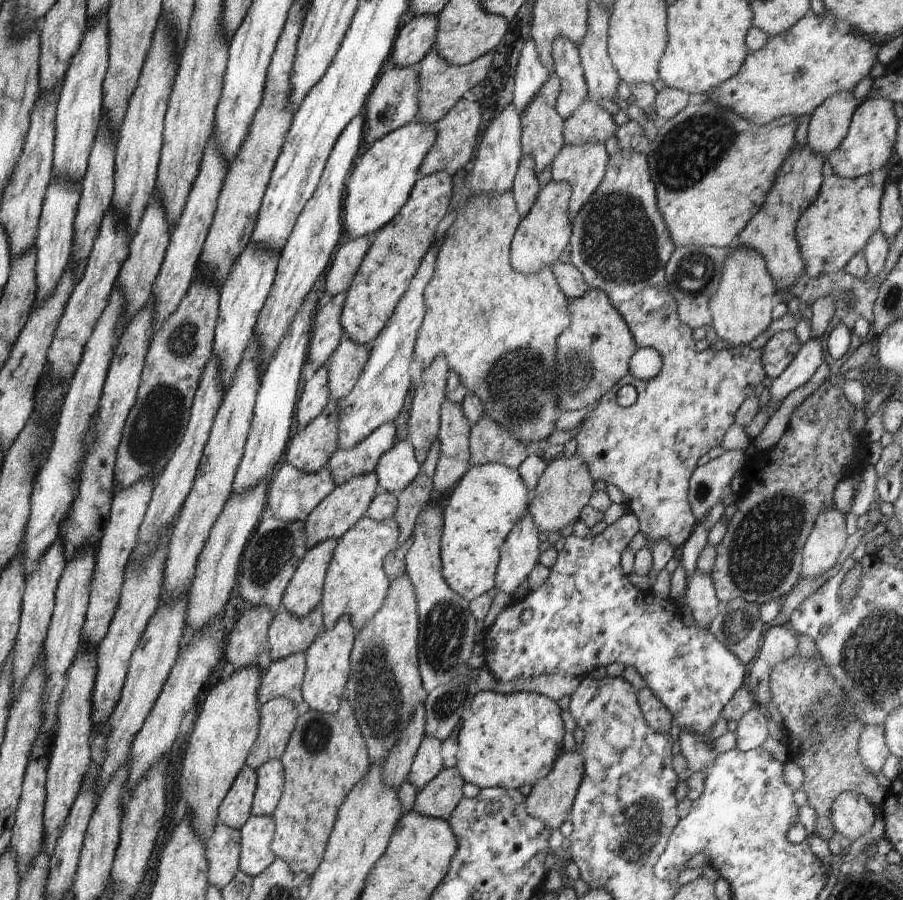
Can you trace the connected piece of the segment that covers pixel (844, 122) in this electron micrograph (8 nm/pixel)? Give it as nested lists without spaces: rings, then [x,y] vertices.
[[[838,92],[826,98],[812,114],[806,146],[814,154],[820,154],[820,158],[826,162],[848,135],[856,110],[857,101],[851,92]]]

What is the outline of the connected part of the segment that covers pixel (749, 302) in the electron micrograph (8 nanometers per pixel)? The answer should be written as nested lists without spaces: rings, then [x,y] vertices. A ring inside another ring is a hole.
[[[739,244],[732,248],[730,258],[726,258],[724,262],[720,286],[714,298],[710,298],[708,306],[713,319],[712,339],[725,341],[730,348],[736,348],[736,346],[749,346],[750,342],[770,326],[777,295],[772,278],[766,270],[764,258],[758,252],[742,248]]]

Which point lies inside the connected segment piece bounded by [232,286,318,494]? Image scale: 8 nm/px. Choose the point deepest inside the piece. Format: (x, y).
(274, 408)

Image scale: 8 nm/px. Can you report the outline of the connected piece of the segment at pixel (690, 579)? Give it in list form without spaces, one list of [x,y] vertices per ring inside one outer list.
[[[697,569],[692,576],[687,576],[686,581],[686,605],[692,611],[695,625],[709,630],[714,618],[719,614],[720,604],[712,580]]]

